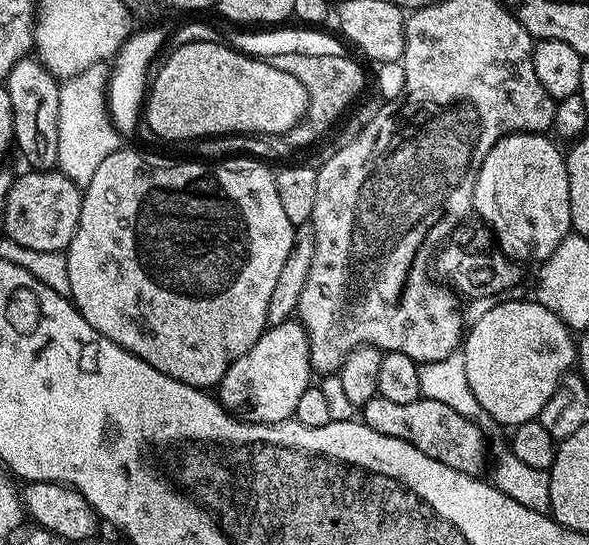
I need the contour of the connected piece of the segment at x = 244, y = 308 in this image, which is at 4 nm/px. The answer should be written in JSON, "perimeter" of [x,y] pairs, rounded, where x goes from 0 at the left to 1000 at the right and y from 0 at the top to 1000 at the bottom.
{"perimeter":[[[207,268],[199,277],[182,283],[182,290],[175,290],[175,297],[168,297],[168,305],[156,310],[149,317],[149,323],[151,339],[148,336],[143,339],[138,361],[134,415],[127,422],[127,437],[121,437],[117,453],[110,462],[110,472],[114,473],[114,510],[117,512],[117,549],[124,552],[126,561],[134,569],[134,576],[141,576],[141,583],[148,583],[148,591],[154,591],[154,598],[161,598],[161,606],[168,606],[168,613],[175,620],[182,620],[188,628],[209,635],[209,642],[216,642],[236,657],[243,657],[243,664],[250,664],[250,672],[263,672],[263,679],[270,679],[277,686],[284,686],[317,708],[355,716],[363,708],[374,706],[379,686],[385,686],[385,679],[392,668],[413,650],[419,650],[419,642],[426,642],[426,635],[433,635],[433,628],[440,628],[440,620],[450,611],[453,600],[453,565],[460,561],[460,543],[467,539],[467,517],[474,517],[474,503],[479,501],[480,486],[487,481],[487,466],[494,466],[494,459],[497,457],[501,413],[487,400],[487,391],[480,387],[480,376],[474,372],[474,349],[467,349],[465,310],[462,306],[457,310],[453,303],[441,301],[436,294],[421,294],[416,286],[402,286],[397,294],[375,294],[370,301],[292,301],[280,286],[251,286],[246,279],[231,279],[226,272]]]}

